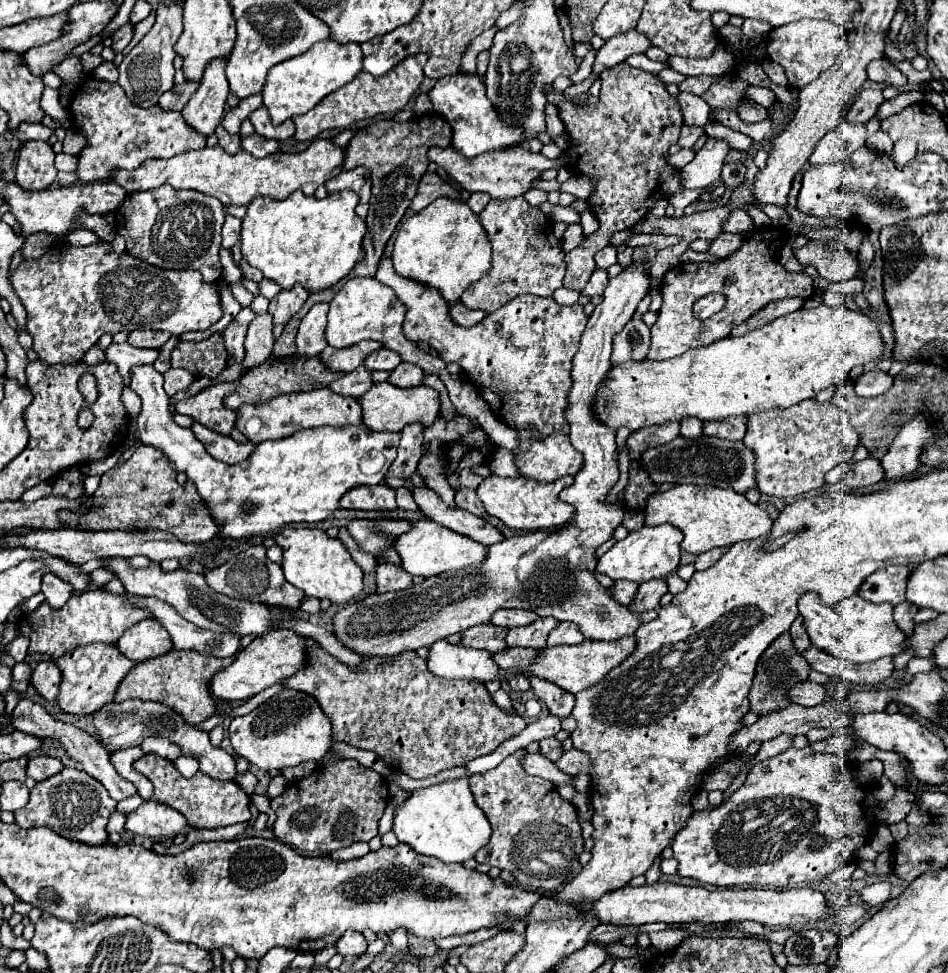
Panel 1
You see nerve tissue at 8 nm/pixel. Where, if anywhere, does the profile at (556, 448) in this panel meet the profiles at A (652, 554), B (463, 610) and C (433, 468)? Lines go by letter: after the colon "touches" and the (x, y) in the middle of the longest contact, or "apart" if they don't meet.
A: apart
B: touches (579, 452)
C: apart

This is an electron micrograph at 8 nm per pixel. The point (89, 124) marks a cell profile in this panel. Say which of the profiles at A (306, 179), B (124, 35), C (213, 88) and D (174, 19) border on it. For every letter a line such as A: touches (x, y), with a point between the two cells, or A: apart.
A: touches (154, 159)
B: apart
C: touches (190, 126)
D: touches (130, 100)

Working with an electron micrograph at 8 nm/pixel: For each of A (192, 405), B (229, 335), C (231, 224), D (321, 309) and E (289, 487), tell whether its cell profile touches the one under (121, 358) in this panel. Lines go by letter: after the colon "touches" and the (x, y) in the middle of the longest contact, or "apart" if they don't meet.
A: apart
B: apart
C: apart
D: apart
E: touches (133, 367)

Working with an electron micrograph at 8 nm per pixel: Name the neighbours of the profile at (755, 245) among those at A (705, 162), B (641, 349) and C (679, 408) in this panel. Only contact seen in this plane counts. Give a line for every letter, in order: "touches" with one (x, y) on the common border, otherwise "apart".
A: apart
B: touches (650, 343)
C: touches (687, 350)

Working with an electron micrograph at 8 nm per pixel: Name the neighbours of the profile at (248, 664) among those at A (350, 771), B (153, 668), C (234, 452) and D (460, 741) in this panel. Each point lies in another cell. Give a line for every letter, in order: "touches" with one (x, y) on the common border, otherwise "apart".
A: apart
B: touches (210, 678)
C: apart
D: touches (303, 663)

